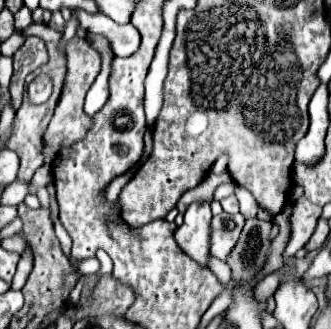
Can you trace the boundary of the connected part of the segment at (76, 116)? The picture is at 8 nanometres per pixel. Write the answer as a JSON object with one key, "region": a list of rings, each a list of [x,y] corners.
{"region":[[[74,36],[68,42],[68,76],[66,76],[66,84],[62,88],[62,96],[60,102],[56,106],[56,112],[50,120],[50,126],[44,134],[44,140],[48,142],[48,146],[58,154],[62,148],[68,148],[70,144],[76,144],[78,140],[82,140],[82,136],[86,136],[92,118],[86,116],[86,112],[82,110],[84,106],[84,96],[88,92],[88,88],[92,86],[92,82],[96,80],[98,72],[100,72],[100,52],[86,40],[80,36]]]}

